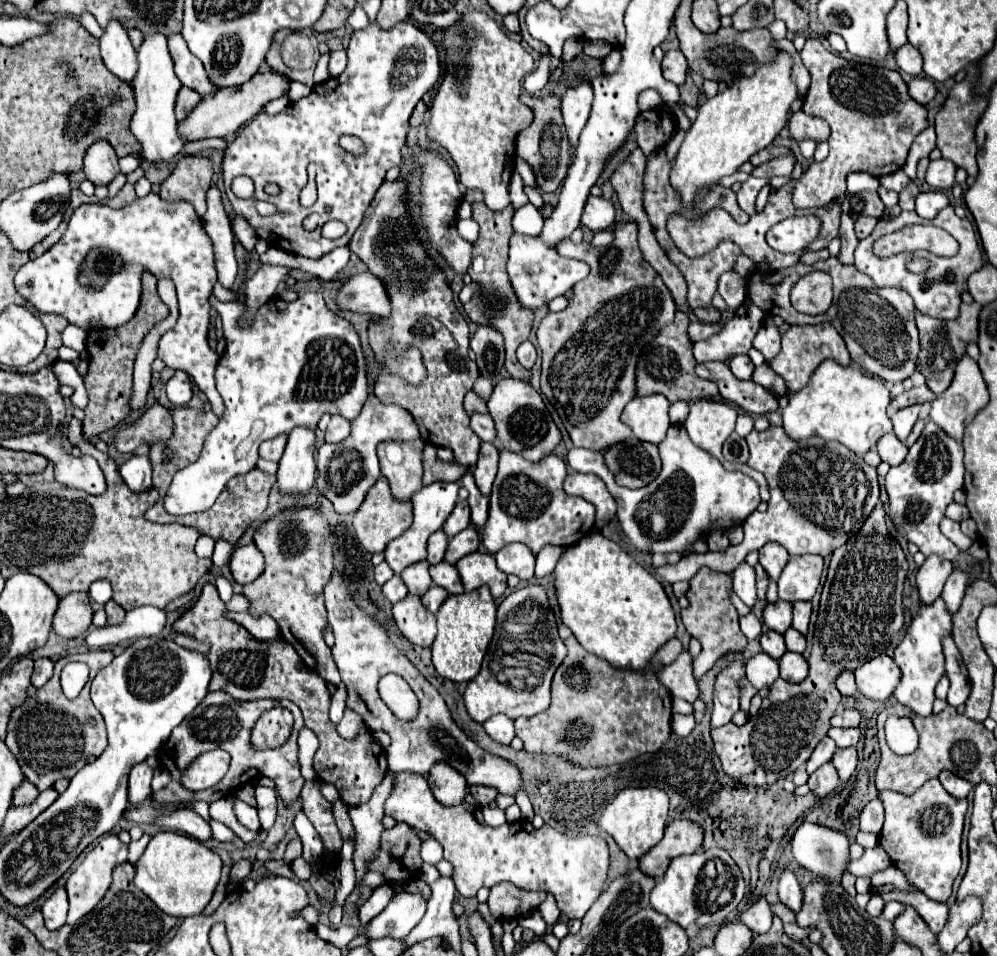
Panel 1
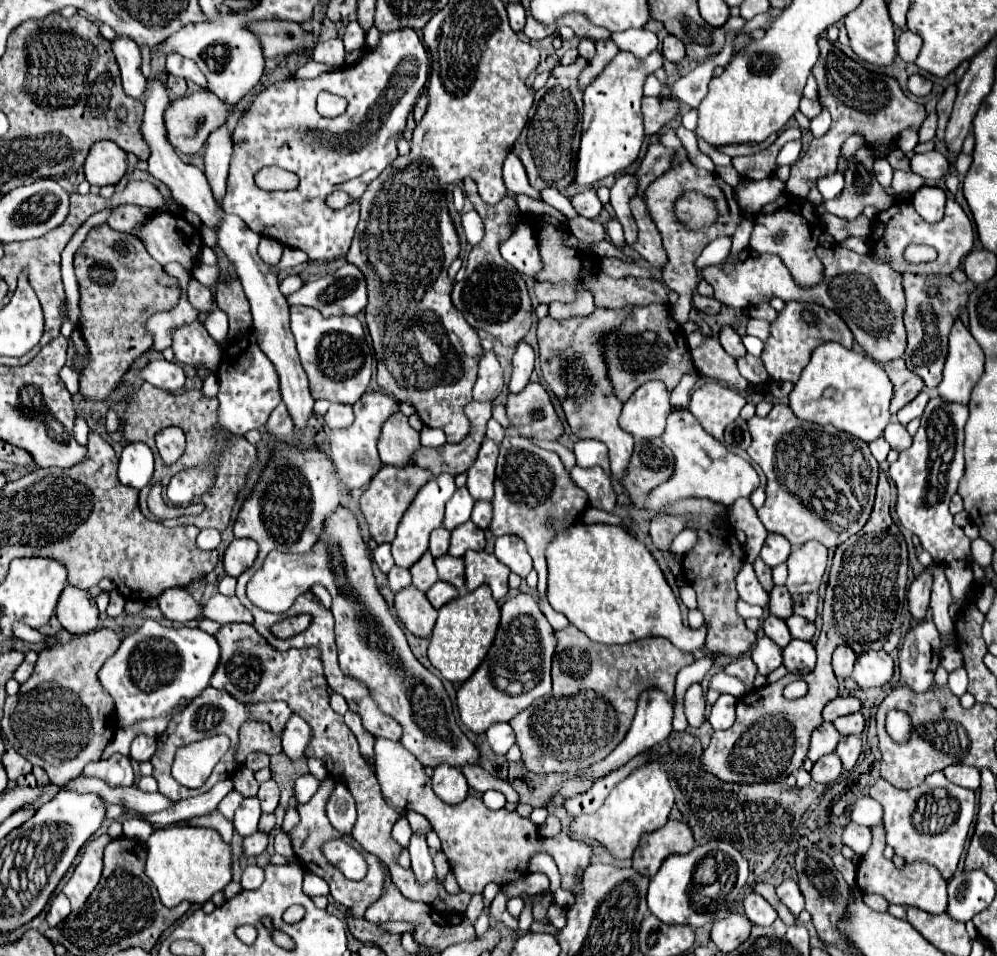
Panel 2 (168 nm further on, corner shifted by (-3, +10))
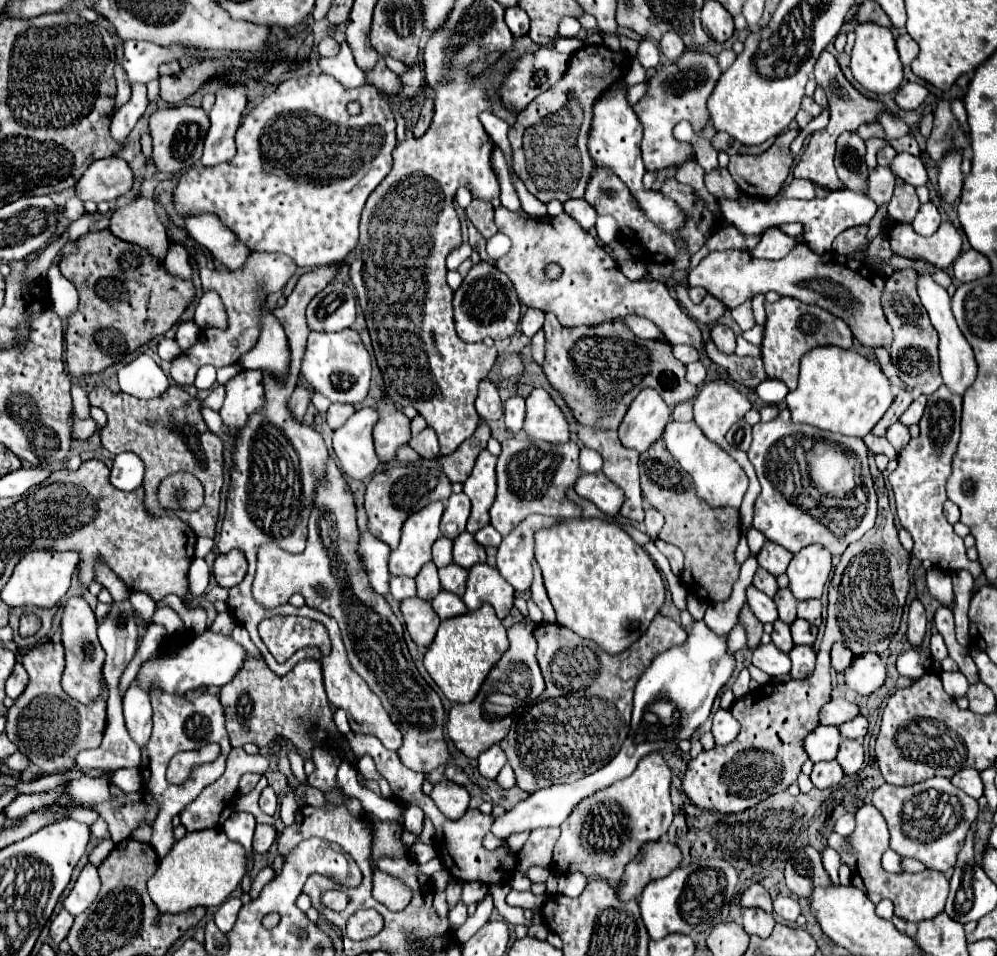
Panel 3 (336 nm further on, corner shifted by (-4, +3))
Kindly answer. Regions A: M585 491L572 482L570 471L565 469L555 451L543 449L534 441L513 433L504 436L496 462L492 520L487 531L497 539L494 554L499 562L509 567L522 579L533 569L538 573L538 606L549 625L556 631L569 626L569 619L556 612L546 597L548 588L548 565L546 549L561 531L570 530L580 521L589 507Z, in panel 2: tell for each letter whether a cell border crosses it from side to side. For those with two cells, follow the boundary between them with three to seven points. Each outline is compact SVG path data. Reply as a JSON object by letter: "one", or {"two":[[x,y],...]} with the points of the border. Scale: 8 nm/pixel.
{"A":{"two":[[496,538],[506,534],[518,535],[525,544],[534,568]]}}

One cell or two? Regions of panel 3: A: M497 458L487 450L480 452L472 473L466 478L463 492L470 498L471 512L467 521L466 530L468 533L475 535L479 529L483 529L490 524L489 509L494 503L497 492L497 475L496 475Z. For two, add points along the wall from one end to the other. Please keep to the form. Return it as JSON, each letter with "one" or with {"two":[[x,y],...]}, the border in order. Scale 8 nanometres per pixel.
{"A":"one"}

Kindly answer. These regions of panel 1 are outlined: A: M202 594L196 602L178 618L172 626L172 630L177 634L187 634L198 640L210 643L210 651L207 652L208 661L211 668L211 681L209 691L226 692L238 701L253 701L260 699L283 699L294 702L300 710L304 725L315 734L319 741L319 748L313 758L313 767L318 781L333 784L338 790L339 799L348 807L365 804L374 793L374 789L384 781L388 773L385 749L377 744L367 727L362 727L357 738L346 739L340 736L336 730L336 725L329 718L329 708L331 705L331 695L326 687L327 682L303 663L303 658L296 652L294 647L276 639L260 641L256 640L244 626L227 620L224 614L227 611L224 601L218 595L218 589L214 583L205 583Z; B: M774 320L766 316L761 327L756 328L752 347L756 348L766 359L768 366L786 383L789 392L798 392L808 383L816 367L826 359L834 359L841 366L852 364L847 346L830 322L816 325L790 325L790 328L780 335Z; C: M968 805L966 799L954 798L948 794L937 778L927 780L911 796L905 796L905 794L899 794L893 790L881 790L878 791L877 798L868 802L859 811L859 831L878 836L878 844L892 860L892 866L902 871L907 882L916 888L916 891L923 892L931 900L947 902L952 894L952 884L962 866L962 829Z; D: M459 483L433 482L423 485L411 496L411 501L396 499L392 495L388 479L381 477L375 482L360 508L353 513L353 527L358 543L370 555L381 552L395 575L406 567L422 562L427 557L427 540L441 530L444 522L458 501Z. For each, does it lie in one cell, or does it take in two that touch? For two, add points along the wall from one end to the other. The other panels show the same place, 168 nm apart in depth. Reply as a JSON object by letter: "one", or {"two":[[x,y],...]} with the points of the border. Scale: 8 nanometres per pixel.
{"A":"one","B":{"two":[[781,335],[779,351],[767,361]]},"C":{"two":[[877,797],[884,812],[884,820],[878,836]]},"D":{"two":[[411,501],[411,523],[384,548],[383,553]]}}

